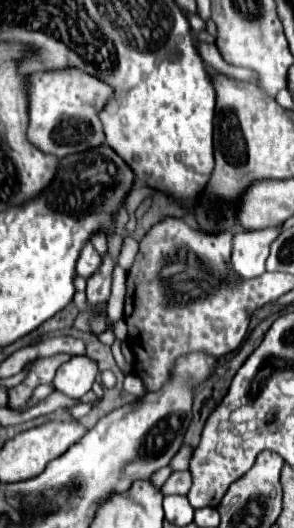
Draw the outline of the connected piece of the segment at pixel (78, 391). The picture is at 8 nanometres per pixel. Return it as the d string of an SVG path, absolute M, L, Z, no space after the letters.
M72 356L66 364L58 368L54 386L62 394L78 400L92 388L92 384L96 382L96 376L98 376L98 364L92 358Z

